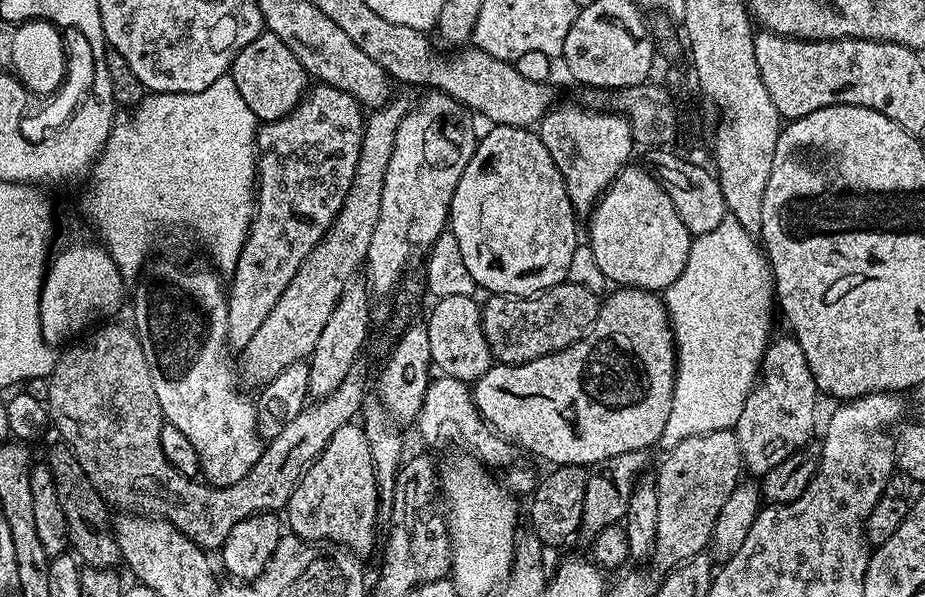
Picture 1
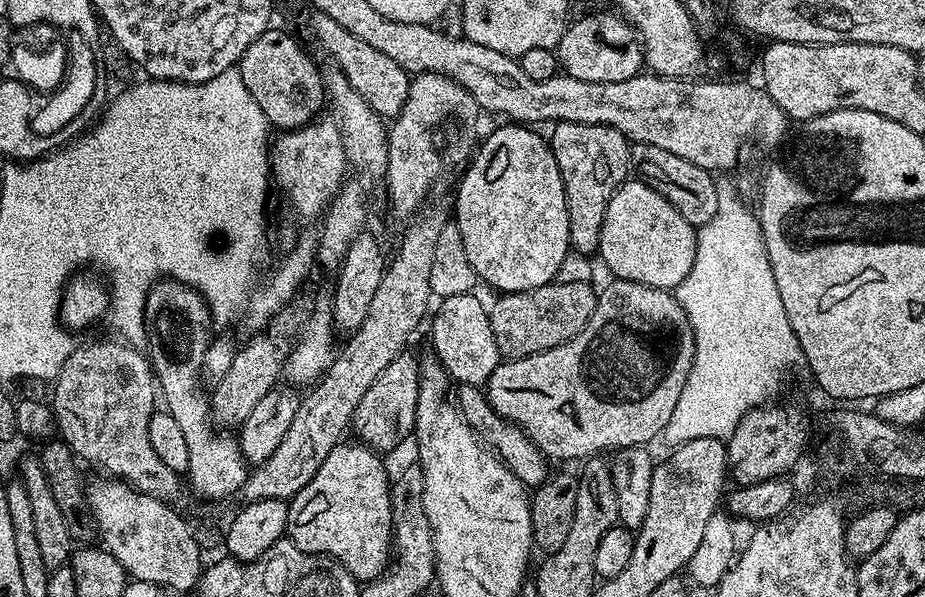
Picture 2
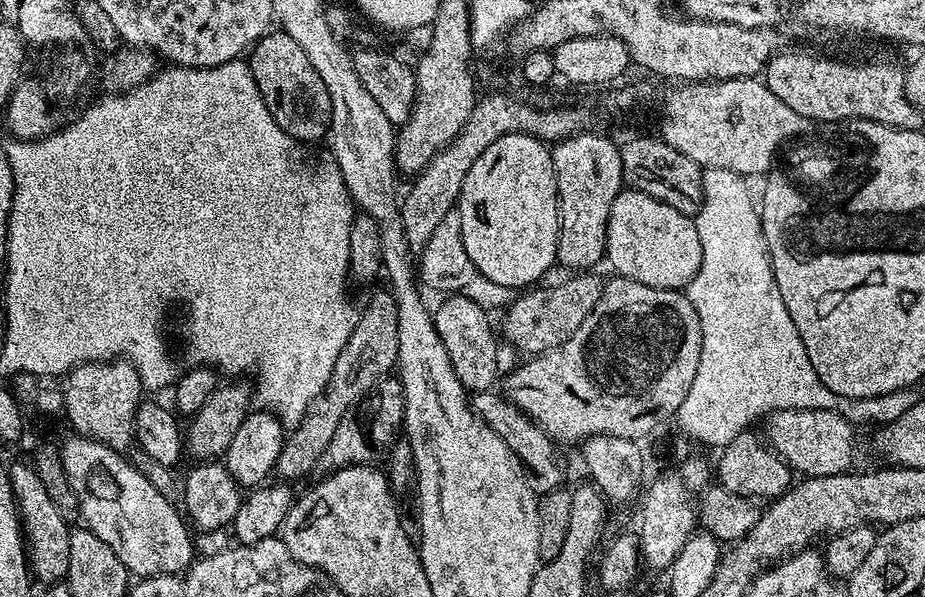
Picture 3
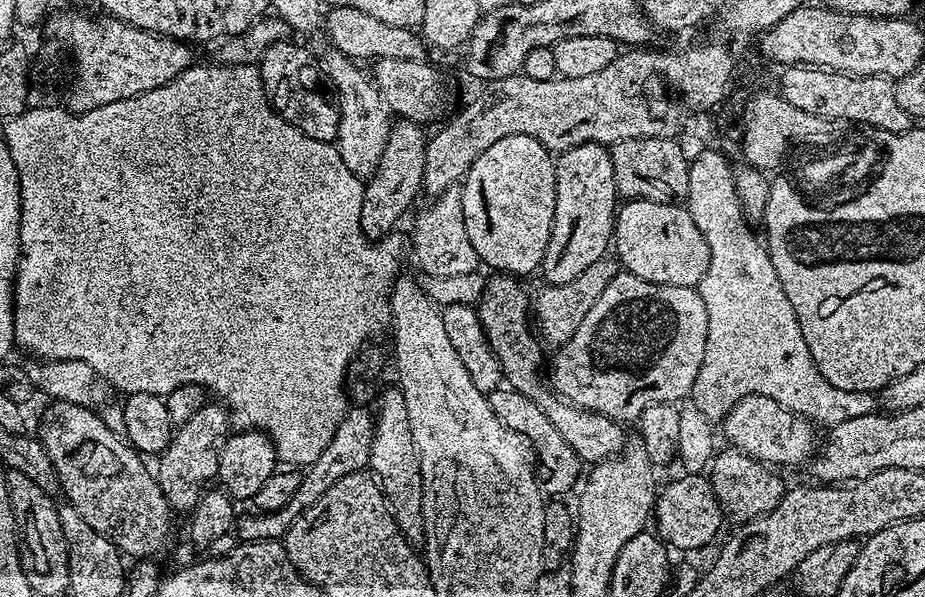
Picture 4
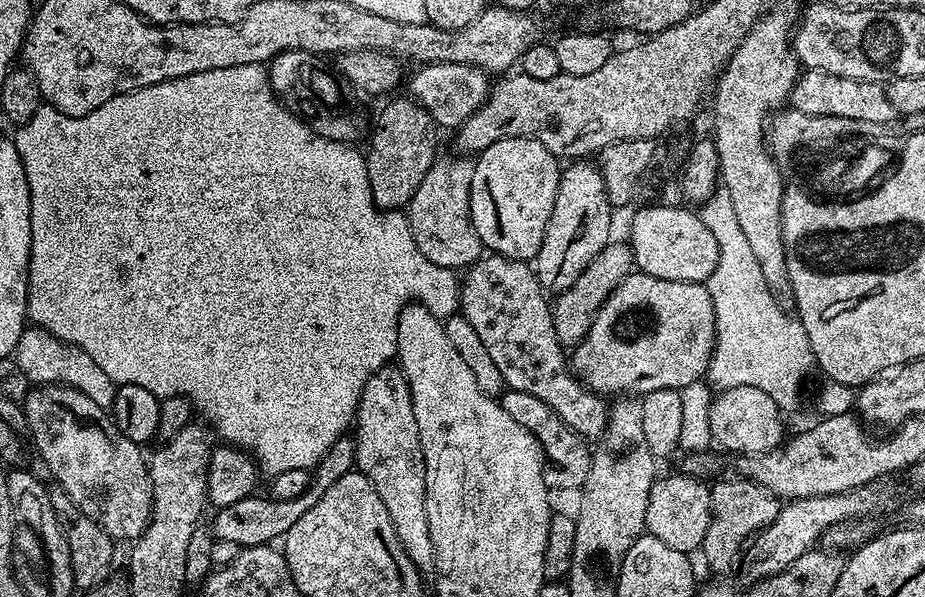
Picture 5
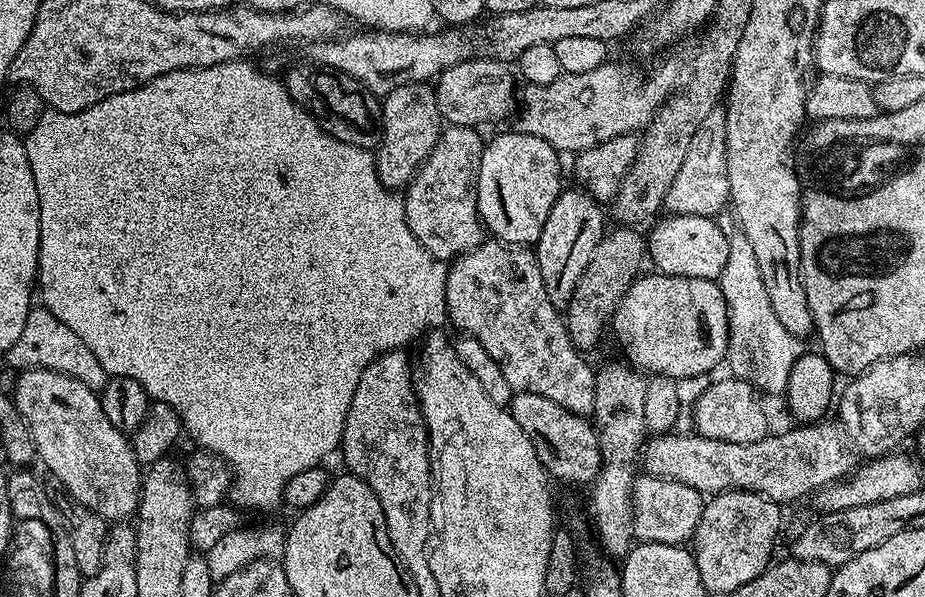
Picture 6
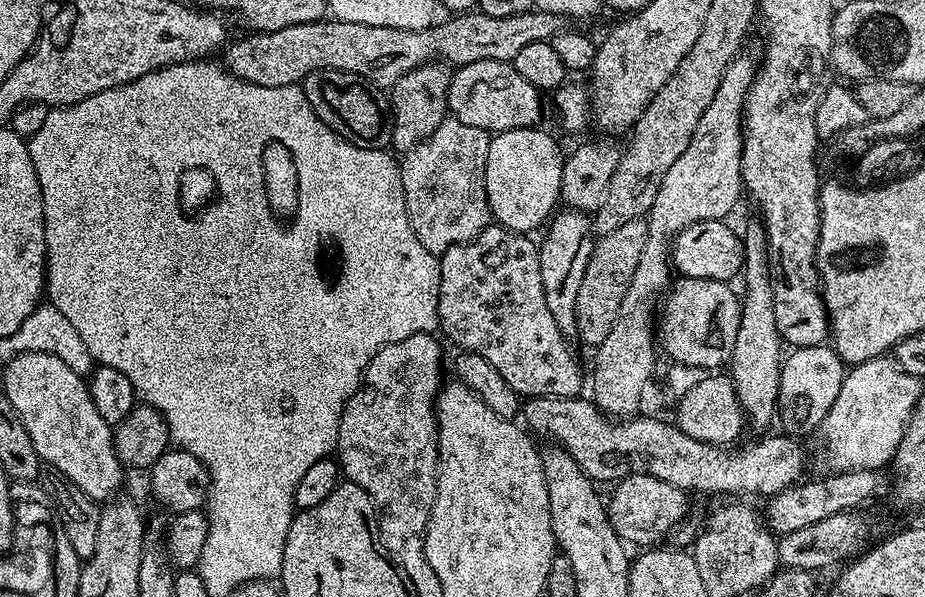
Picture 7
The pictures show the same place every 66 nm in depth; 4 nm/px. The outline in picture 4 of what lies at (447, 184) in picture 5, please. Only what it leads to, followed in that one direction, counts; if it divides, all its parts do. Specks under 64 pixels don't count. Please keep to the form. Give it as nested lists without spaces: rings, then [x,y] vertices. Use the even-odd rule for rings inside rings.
[[[447,188],[431,203],[432,205],[417,218],[416,229],[412,232],[412,248],[416,251],[416,260],[420,263],[421,270],[425,272],[425,277],[454,276],[477,271],[481,263],[466,234],[460,188]]]

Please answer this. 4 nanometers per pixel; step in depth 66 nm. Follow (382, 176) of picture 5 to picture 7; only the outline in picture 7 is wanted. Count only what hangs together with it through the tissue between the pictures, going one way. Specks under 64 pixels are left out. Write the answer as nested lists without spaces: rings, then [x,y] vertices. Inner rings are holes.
[[[433,62],[424,64],[420,68],[416,68],[410,74],[406,74],[402,78],[398,78],[398,82],[392,85],[390,89],[390,107],[392,110],[392,143],[391,147],[397,153],[405,154],[409,152],[418,142],[422,142],[430,134],[434,134],[434,130],[438,130],[438,126],[449,115],[448,110],[448,87],[452,81],[452,72],[449,65],[443,62]]]

